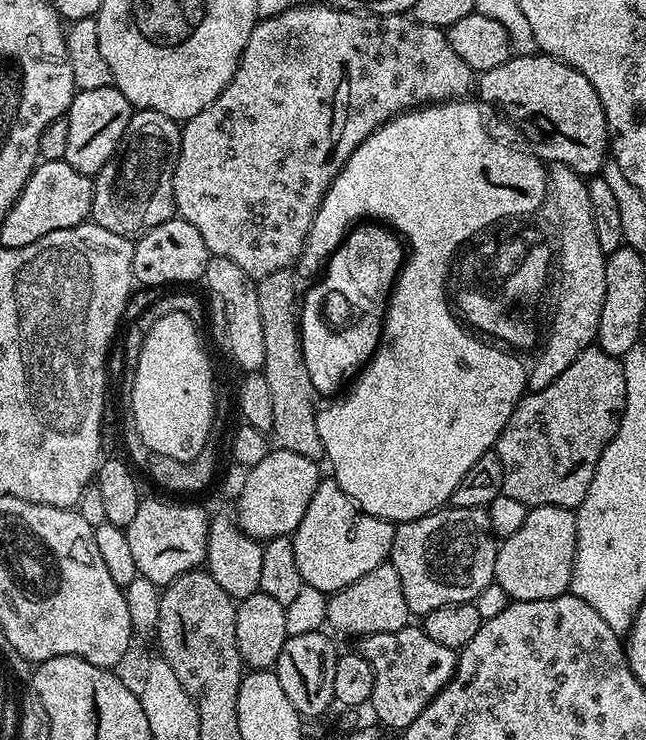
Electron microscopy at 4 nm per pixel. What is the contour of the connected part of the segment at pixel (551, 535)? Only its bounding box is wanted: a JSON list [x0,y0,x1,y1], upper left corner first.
[494,506,575,602]

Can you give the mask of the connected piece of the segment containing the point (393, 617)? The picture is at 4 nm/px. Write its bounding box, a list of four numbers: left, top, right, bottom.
[327,562,410,638]

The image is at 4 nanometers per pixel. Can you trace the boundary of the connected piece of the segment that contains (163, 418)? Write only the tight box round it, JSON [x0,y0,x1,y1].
[132,312,216,460]

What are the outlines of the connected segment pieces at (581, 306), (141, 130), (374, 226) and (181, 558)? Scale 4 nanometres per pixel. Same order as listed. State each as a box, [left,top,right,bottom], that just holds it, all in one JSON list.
[[528,168,606,392],[91,108,181,238],[300,222,406,396],[126,499,209,586]]

